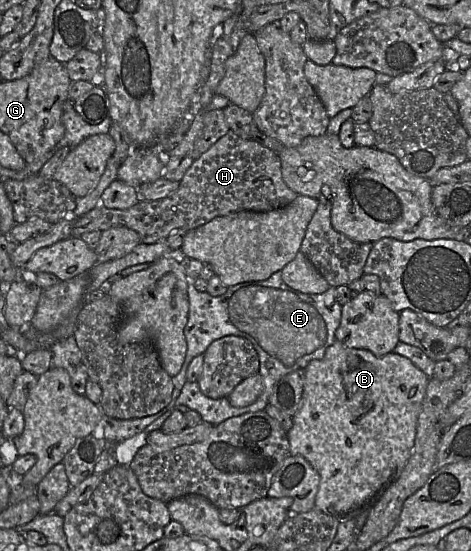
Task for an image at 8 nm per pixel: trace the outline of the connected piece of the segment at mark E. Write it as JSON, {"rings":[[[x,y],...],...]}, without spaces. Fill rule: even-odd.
{"rings":[[[277,271],[267,280],[243,282],[228,287],[226,293],[220,296],[211,296],[207,291],[199,292],[192,280],[189,280],[187,290],[189,314],[184,328],[187,351],[180,372],[172,377],[173,392],[170,403],[156,414],[143,418],[120,420],[108,417],[104,427],[104,439],[107,443],[117,444],[141,433],[165,412],[175,410],[176,405],[185,405],[197,411],[203,421],[212,425],[220,424],[234,416],[264,410],[279,379],[295,370],[305,369],[312,360],[321,359],[326,349],[336,341],[335,332],[340,325],[342,311],[342,305],[336,300],[336,287],[330,286],[321,294],[304,294],[288,286],[282,279],[281,271]],[[228,335],[248,339],[259,356],[263,391],[257,400],[248,406],[234,407],[227,397],[209,398],[201,392],[197,381],[186,381],[191,360],[204,354],[213,341]]]}

